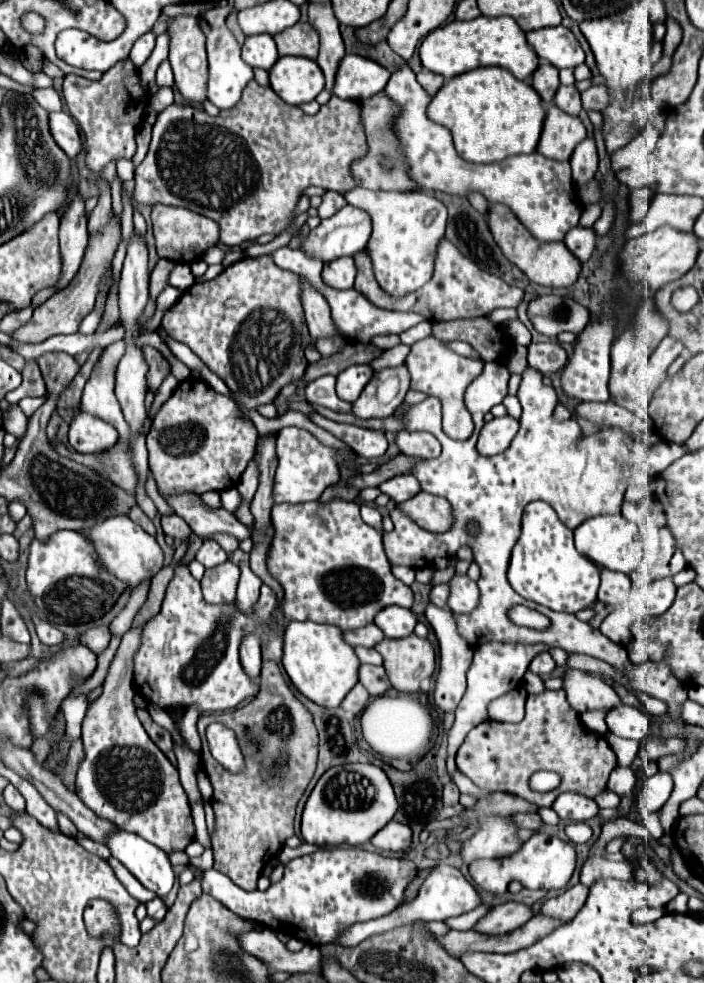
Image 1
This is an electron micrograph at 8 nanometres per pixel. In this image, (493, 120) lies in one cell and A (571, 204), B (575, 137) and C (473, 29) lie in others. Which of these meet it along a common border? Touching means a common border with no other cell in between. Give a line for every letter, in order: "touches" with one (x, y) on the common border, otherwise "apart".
A: touches (457, 151)
B: touches (541, 128)
C: touches (490, 65)

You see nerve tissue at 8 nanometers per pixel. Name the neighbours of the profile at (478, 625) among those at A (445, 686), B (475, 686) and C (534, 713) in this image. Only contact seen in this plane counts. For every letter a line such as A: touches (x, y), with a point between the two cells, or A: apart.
A: touches (460, 634)
B: touches (512, 642)
C: apart

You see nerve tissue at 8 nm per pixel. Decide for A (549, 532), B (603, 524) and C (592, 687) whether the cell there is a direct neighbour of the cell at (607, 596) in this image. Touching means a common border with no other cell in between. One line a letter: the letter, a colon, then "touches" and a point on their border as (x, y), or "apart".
A: touches (599, 583)
B: touches (612, 570)
C: apart

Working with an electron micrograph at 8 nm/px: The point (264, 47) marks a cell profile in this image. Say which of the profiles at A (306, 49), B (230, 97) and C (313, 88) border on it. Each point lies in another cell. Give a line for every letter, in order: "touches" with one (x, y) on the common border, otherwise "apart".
A: touches (275, 45)
B: touches (243, 59)
C: touches (273, 63)

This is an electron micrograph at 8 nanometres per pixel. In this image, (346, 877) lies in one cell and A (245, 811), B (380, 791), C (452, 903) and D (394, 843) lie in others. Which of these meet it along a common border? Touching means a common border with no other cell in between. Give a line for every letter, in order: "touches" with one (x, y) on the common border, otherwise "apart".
A: touches (233, 881)
B: touches (343, 846)
C: touches (365, 921)
D: touches (383, 852)

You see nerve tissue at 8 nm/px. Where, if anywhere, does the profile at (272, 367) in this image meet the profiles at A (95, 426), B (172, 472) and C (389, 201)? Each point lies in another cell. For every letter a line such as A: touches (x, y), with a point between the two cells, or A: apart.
A: apart
B: touches (239, 413)
C: apart

